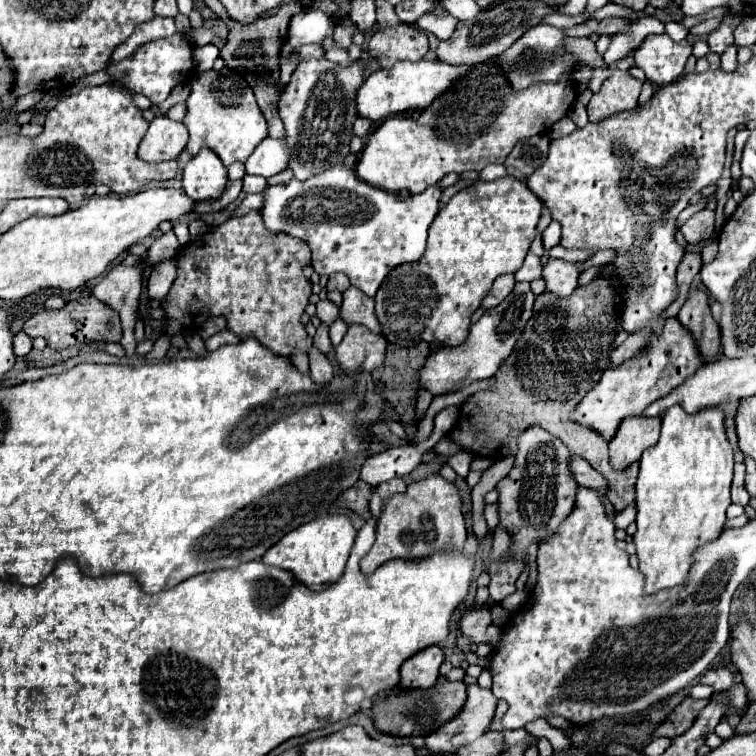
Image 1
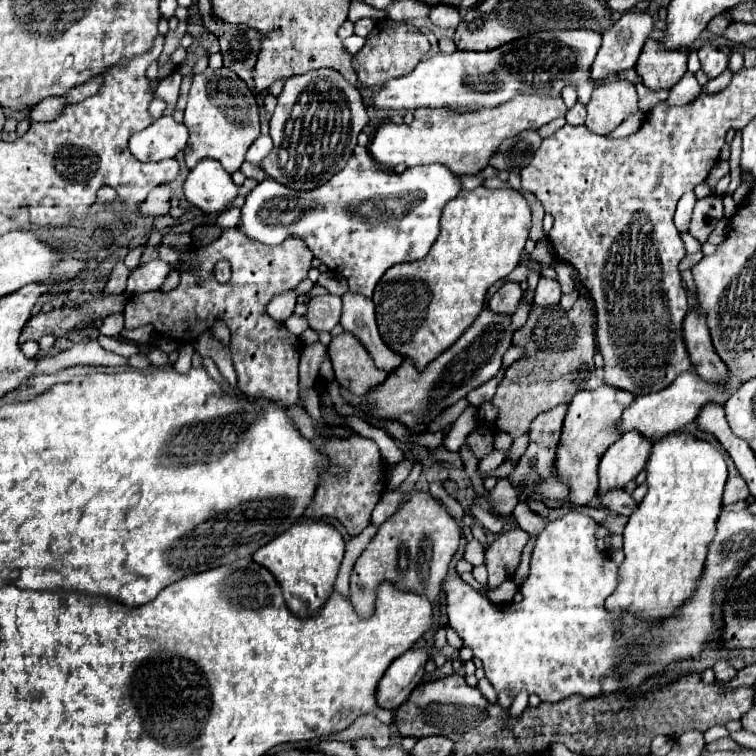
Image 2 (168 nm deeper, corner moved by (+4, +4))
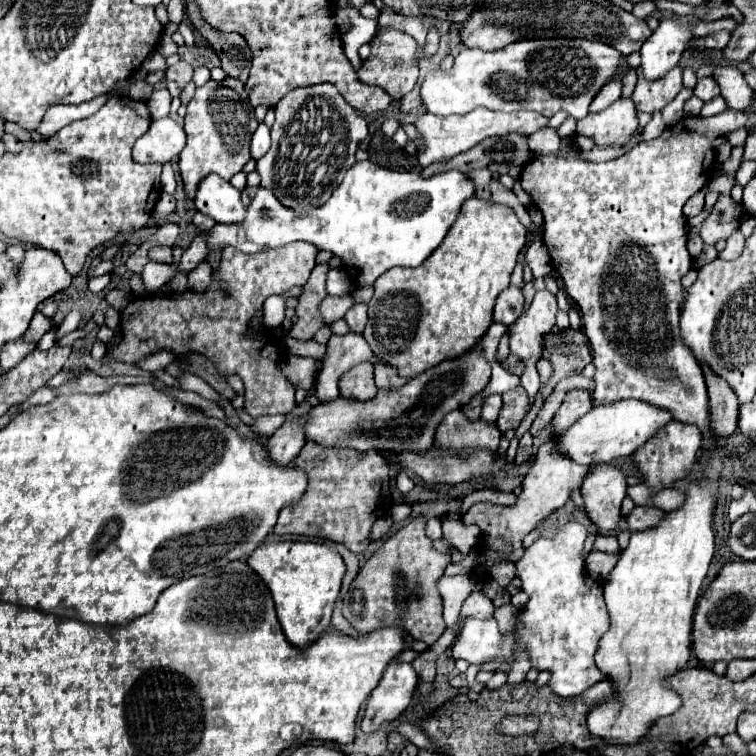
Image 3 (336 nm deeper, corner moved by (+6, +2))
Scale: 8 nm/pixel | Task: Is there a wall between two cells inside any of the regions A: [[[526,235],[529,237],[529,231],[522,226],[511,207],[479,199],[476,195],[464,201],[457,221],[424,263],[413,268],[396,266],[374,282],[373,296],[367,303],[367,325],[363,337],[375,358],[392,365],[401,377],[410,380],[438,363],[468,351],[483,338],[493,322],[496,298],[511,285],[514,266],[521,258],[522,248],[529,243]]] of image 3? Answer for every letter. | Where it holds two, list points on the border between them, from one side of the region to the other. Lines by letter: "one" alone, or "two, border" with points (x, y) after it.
A: one

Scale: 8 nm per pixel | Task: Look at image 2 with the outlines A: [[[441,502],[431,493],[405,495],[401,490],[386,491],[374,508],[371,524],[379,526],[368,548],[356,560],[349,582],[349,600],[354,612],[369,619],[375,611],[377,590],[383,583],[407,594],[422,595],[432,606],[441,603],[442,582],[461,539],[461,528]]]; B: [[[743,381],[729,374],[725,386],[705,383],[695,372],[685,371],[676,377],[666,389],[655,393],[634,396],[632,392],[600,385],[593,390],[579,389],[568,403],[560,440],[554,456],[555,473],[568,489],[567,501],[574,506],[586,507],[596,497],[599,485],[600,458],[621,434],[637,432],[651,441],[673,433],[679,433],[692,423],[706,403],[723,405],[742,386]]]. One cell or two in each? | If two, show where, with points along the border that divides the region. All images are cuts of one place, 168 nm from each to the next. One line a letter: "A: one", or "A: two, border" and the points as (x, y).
A: two, border (406, 496), (392, 514), (378, 525)
B: two, border (635, 396), (623, 409), (615, 425), (621, 433)

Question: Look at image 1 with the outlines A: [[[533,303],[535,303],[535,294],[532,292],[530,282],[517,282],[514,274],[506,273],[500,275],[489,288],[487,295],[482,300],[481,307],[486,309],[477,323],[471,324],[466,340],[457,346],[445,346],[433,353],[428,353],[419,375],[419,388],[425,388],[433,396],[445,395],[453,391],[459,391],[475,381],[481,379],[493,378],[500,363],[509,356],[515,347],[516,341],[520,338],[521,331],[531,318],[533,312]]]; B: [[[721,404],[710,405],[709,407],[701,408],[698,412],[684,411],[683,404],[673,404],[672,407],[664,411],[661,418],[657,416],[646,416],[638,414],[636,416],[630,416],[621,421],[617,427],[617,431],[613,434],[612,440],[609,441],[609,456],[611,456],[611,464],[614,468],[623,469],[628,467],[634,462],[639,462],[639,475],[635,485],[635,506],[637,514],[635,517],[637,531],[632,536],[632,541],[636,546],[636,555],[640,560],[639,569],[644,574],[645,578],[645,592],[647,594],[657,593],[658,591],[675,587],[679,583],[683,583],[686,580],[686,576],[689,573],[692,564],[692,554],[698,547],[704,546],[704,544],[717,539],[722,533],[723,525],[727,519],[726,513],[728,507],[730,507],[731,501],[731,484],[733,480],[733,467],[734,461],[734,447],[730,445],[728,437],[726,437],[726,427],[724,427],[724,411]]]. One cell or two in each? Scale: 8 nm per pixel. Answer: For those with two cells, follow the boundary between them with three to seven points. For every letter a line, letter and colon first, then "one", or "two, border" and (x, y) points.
A: two, border (516, 281), (507, 295), (495, 306), (486, 310)
B: two, border (661, 418), (658, 438), (654, 444), (641, 454), (639, 462)

